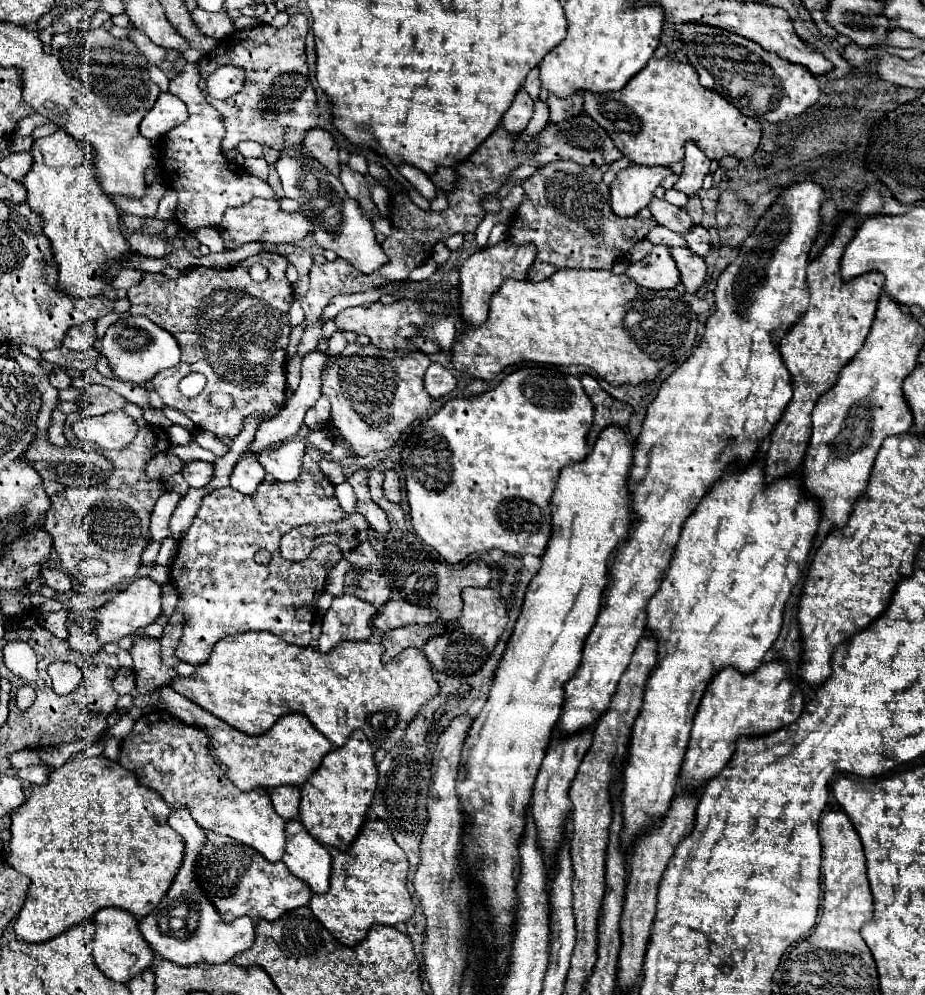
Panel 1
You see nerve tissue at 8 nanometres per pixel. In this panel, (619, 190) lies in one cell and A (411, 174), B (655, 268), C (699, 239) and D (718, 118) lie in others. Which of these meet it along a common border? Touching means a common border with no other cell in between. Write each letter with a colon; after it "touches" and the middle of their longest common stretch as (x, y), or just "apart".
A: apart
B: apart
C: apart
D: touches (650, 164)

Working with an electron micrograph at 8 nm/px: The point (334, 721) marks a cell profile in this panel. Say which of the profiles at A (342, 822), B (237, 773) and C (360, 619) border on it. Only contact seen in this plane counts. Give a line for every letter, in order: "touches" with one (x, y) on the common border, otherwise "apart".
A: touches (362, 733)
B: touches (246, 732)
C: touches (340, 643)

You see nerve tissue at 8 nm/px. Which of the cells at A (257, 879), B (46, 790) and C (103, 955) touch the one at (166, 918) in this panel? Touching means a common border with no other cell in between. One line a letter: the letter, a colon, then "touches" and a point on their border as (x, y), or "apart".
A: touches (207, 893)
B: touches (179, 867)
C: touches (145, 939)

